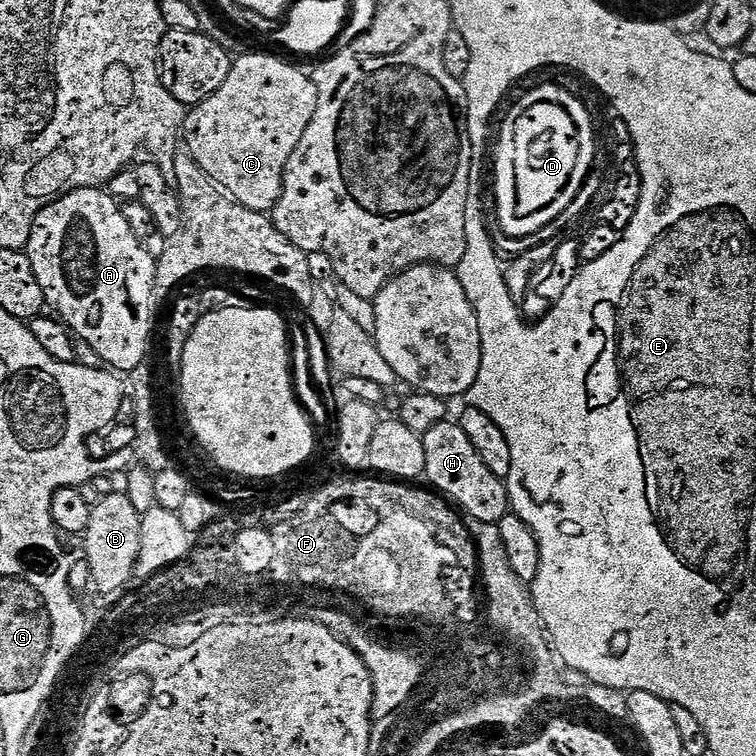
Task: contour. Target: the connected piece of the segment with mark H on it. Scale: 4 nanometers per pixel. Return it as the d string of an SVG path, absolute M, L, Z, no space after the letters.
M447 420L439 423L438 426L434 426L432 430L428 431L422 439L426 450L427 470L425 475L427 480L429 479L434 484L432 486L439 493L454 501L466 514L468 512L467 517L469 519L497 524L511 513L507 483L486 466L482 458L479 457L478 450L474 449L470 438L467 437L466 432L462 430L457 421Z

